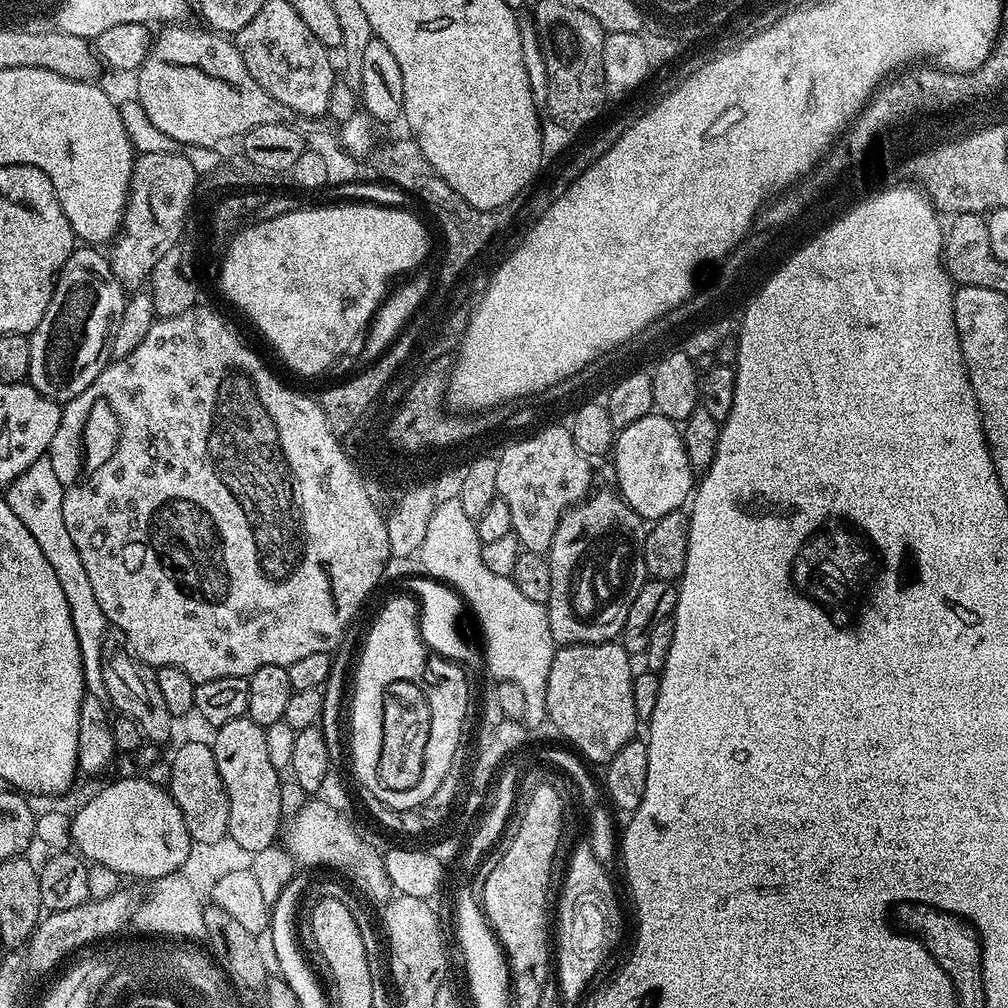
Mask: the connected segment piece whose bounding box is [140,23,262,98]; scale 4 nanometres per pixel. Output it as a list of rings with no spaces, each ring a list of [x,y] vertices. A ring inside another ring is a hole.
[[[179,23],[161,27],[157,31],[161,31],[157,36],[155,33],[148,56],[140,68],[146,68],[148,64],[166,64],[166,66],[176,66],[184,70],[196,70],[202,76],[228,86],[232,92],[238,92],[242,98],[258,98],[258,92],[262,91],[262,86],[258,86],[254,78],[250,78],[250,70],[246,70],[246,62],[242,62],[242,54],[227,35],[217,34],[204,26],[184,27],[188,26]]]

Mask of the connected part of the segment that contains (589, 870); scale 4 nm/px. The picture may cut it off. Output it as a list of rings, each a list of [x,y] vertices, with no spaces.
[[[584,842],[577,846],[568,864],[568,877],[560,892],[560,909],[554,912],[554,974],[562,979],[568,1001],[584,987],[604,952],[610,952],[615,942],[622,937],[613,903],[618,892],[612,889],[607,870]]]

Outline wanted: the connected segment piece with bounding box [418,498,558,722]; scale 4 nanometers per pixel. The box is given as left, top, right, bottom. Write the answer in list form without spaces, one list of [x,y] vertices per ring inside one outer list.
[[[459,498],[441,499],[430,514],[426,538],[418,553],[418,561],[433,580],[454,588],[463,603],[476,615],[480,632],[484,635],[482,660],[488,663],[493,681],[512,682],[523,690],[526,698],[524,720],[545,719],[546,678],[550,678],[550,662],[554,662],[557,642],[550,634],[548,610],[545,605],[530,602],[522,590],[514,586],[511,576],[494,574],[482,562],[482,544],[478,538],[476,522],[463,512]]]

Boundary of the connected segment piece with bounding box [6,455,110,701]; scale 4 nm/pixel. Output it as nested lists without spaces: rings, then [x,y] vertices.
[[[42,455],[6,489],[6,499],[10,510],[18,514],[22,526],[30,530],[34,542],[46,554],[46,562],[50,562],[54,574],[58,574],[58,583],[62,585],[62,594],[66,594],[66,602],[70,606],[70,620],[74,622],[74,634],[78,634],[78,646],[82,654],[85,689],[99,700],[107,701],[108,691],[102,682],[102,646],[104,636],[110,631],[108,619],[102,614],[102,606],[98,606],[98,598],[94,598],[94,589],[90,586],[90,578],[86,574],[86,566],[82,566],[82,558],[78,546],[70,539],[70,530],[66,530],[66,522],[62,518],[62,498],[64,487],[58,482],[58,474],[54,474],[54,466]]]

